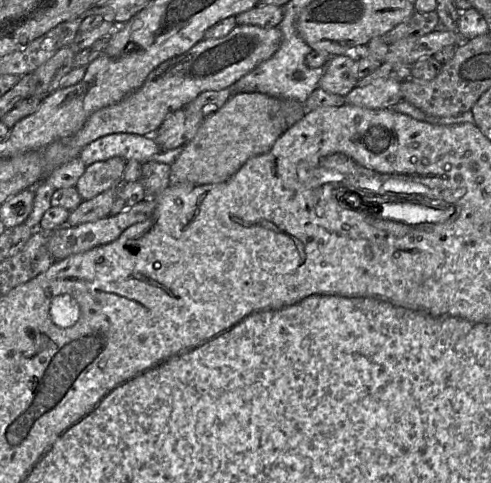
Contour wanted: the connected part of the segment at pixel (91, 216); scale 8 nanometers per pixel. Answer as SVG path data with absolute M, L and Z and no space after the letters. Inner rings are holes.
M119 187L111 188L89 200L82 200L79 206L70 212L67 225L94 222L110 215L110 211L117 198Z

